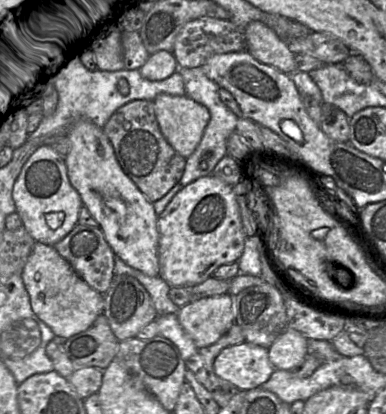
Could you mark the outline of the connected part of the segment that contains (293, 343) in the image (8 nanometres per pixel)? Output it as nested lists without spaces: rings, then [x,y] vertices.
[[[286,328],[268,348],[275,369],[288,370],[299,366],[308,354],[308,338],[297,330]]]

